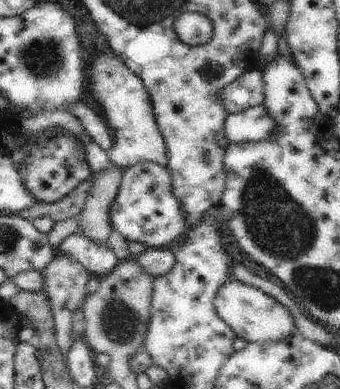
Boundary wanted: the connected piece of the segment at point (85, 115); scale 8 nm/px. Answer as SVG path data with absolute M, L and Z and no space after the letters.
M83 101L68 104L66 108L73 116L76 116L83 128L91 136L91 140L95 141L103 150L108 151L113 146L113 136L108 124L101 115L91 110Z

